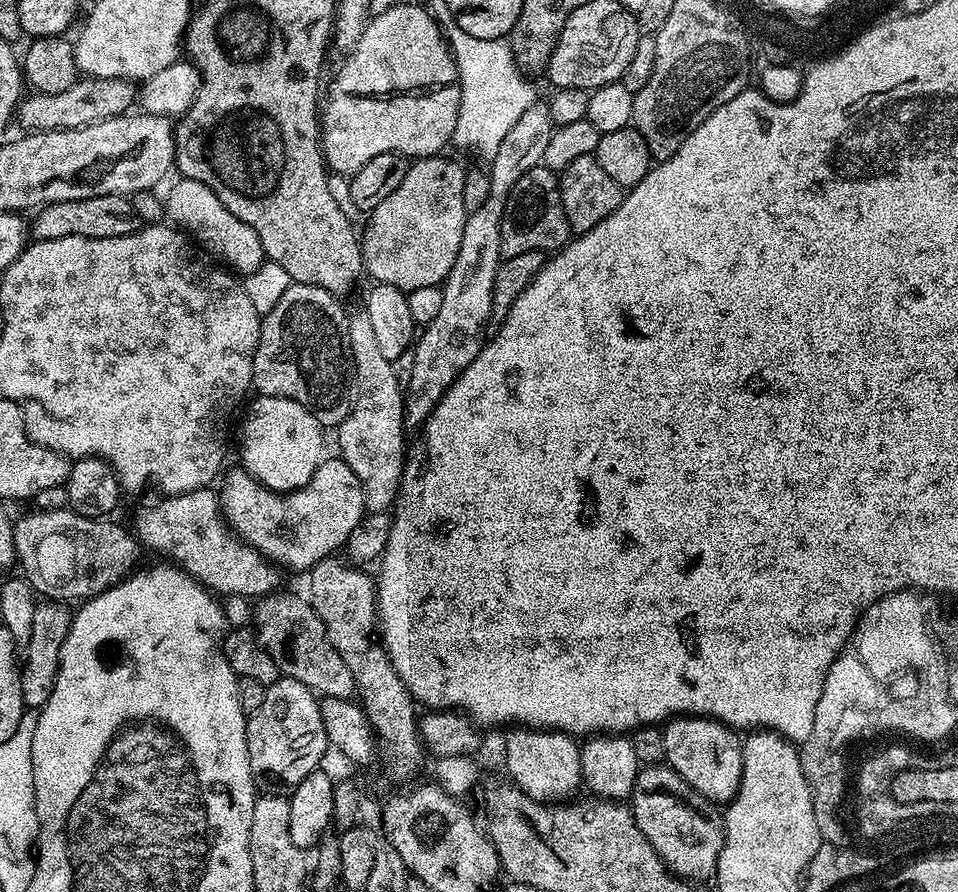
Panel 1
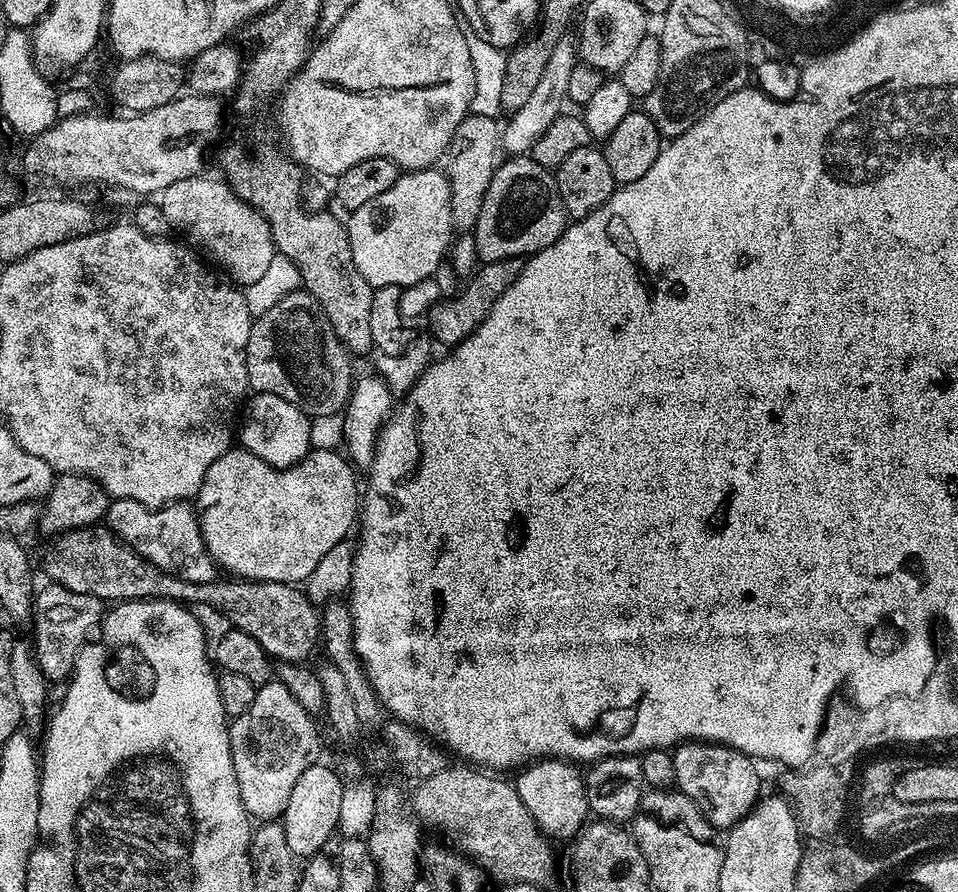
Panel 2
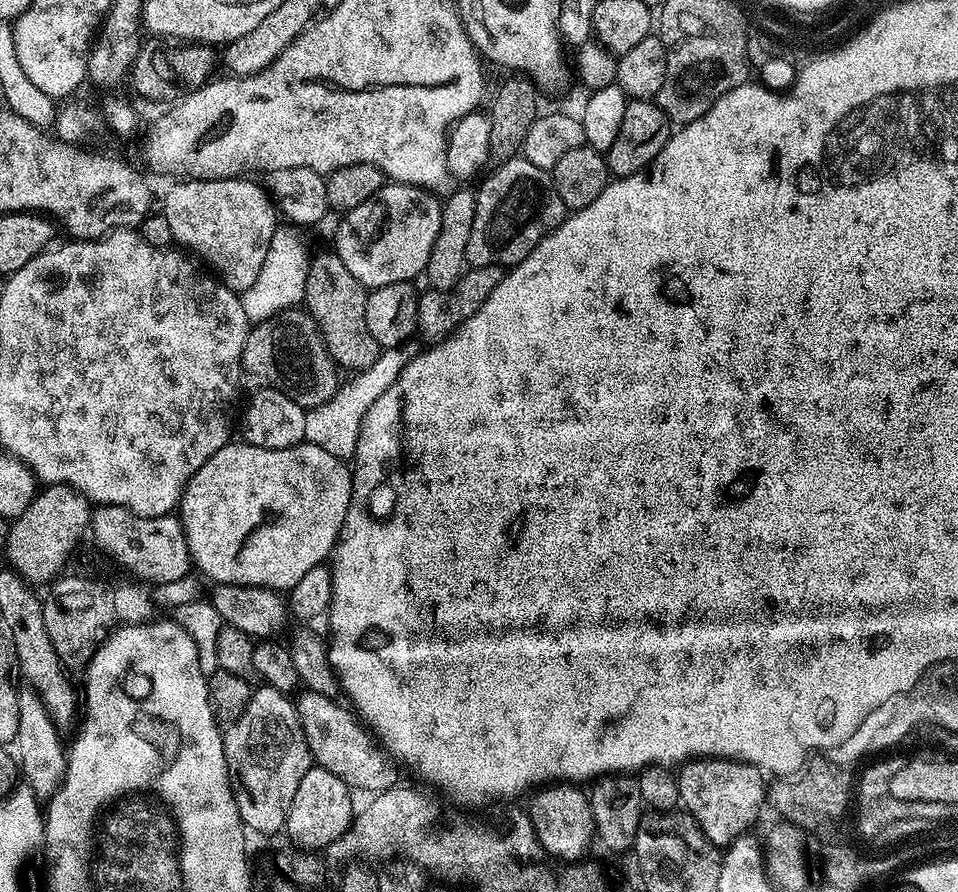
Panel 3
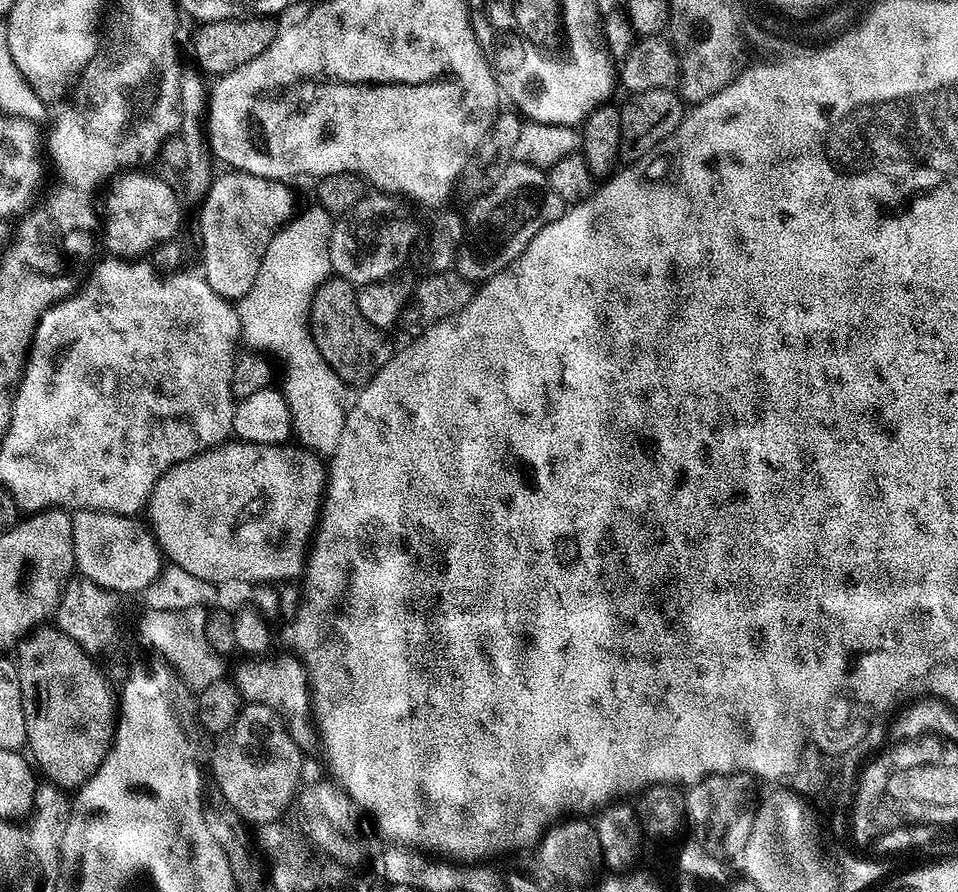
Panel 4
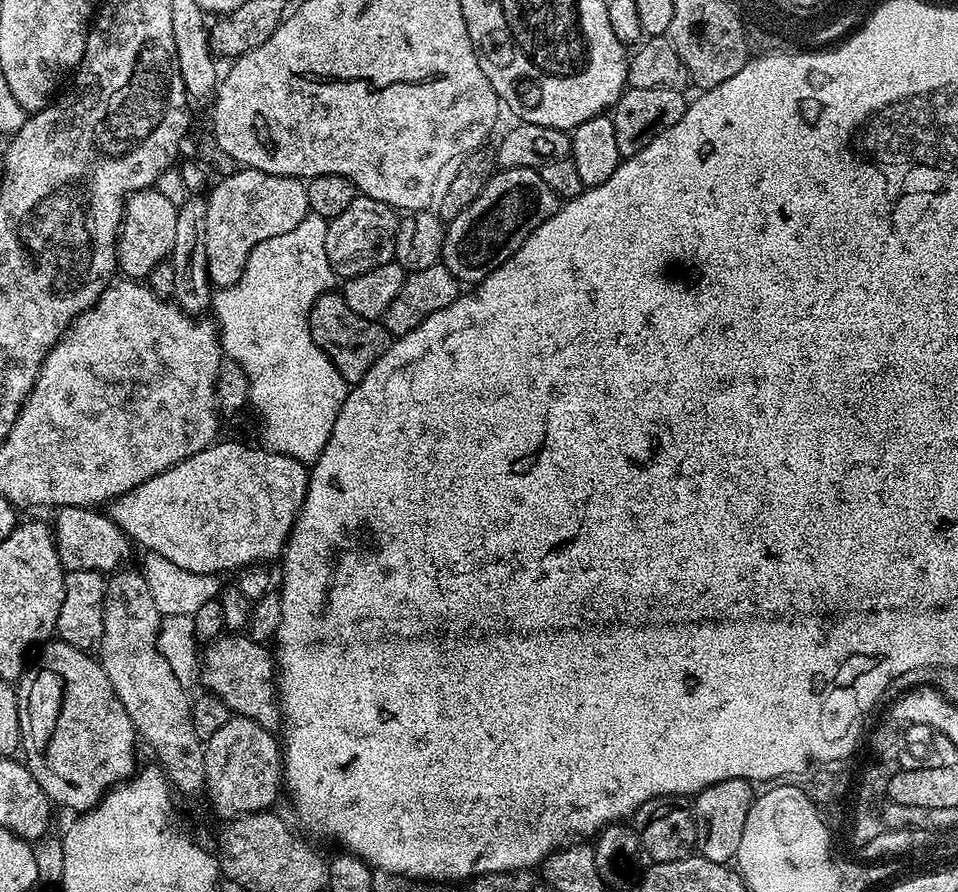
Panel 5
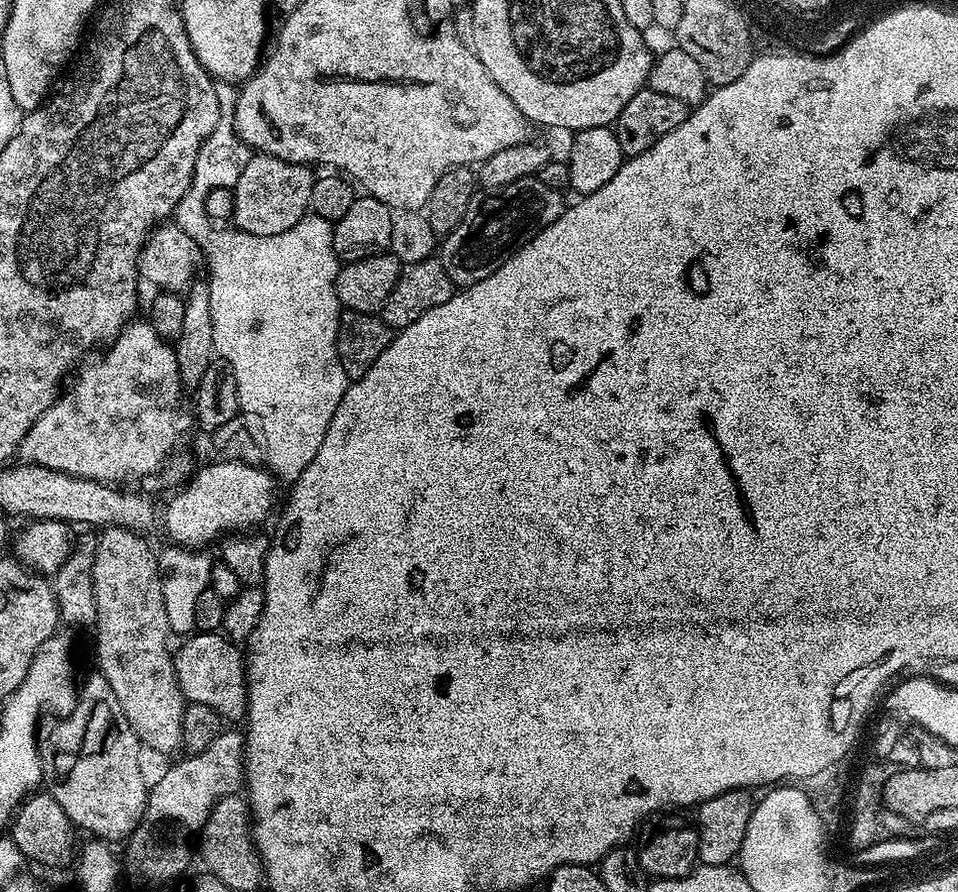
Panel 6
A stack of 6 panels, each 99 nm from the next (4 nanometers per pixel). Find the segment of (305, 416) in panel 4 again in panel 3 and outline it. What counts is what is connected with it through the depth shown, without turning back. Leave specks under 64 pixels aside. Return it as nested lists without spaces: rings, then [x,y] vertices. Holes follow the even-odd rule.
[[[296,226],[277,227],[270,240],[266,260],[262,264],[258,278],[254,284],[240,296],[242,306],[246,310],[246,318],[250,322],[268,320],[288,308],[295,308],[303,301],[306,290],[306,274],[310,263],[308,244],[300,237],[301,229]]]

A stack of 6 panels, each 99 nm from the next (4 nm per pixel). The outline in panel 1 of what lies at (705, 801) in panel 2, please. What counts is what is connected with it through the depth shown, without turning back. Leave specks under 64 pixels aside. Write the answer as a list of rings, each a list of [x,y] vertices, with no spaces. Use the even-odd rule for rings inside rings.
[[[682,716],[663,725],[667,767],[672,768],[709,805],[727,806],[738,794],[742,782],[744,750],[742,740],[727,724],[709,720],[706,716]]]

